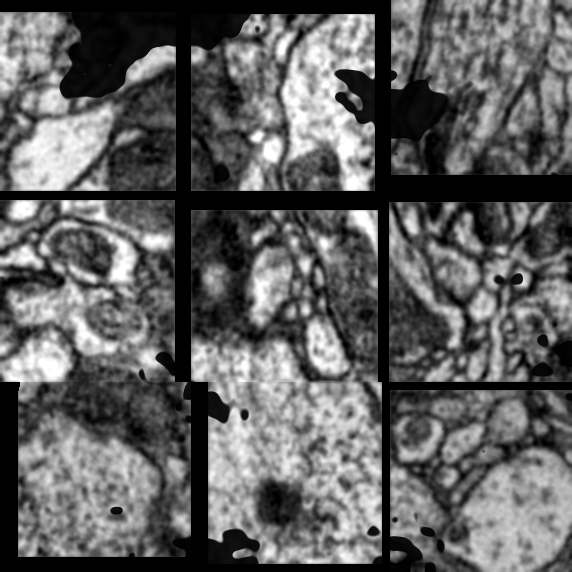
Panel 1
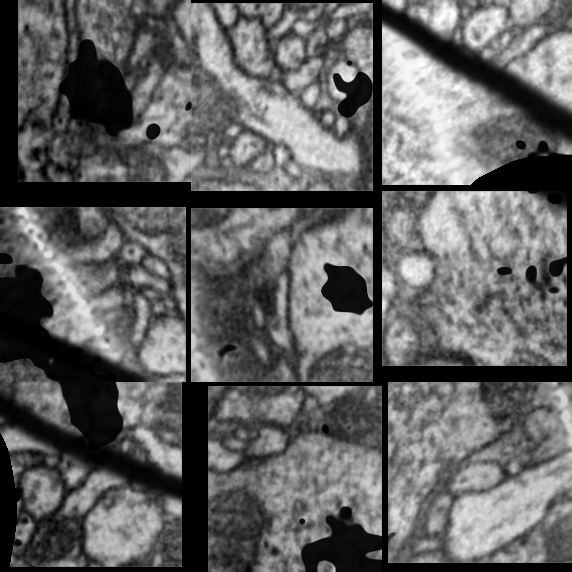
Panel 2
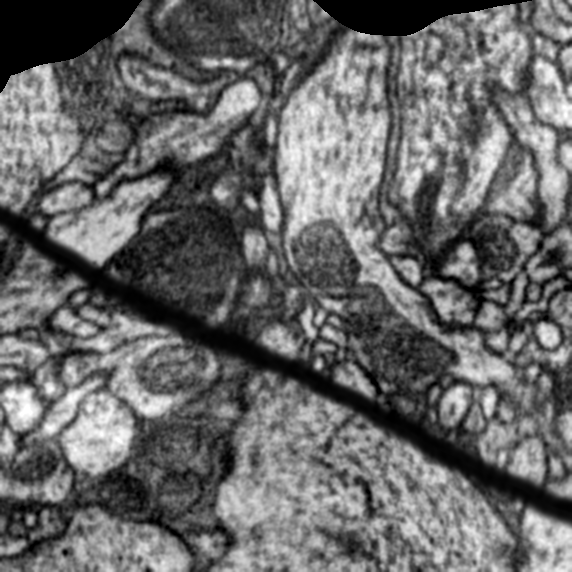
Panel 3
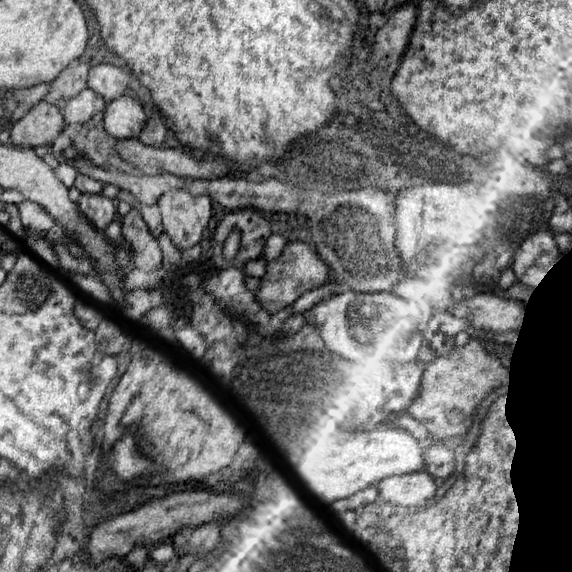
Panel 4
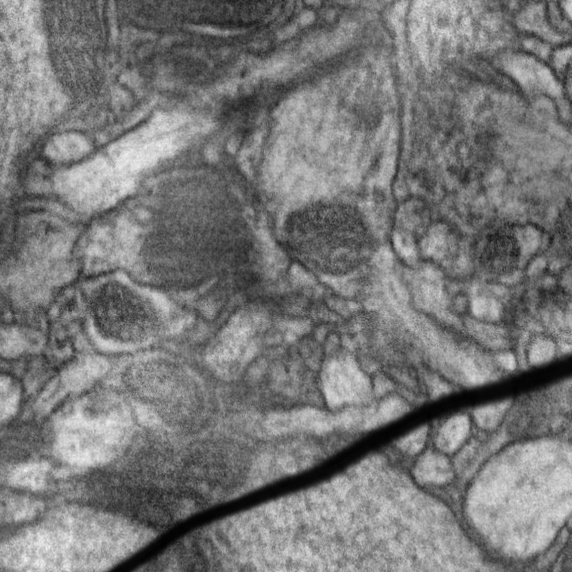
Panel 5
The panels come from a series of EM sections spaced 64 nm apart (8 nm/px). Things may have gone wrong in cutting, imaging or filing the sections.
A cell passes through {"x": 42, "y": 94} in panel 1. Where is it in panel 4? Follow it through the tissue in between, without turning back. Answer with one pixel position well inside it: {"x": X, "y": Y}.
{"x": 413, "y": 489}

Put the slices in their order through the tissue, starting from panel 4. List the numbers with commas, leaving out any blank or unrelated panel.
4, 5, 2, 3, 1

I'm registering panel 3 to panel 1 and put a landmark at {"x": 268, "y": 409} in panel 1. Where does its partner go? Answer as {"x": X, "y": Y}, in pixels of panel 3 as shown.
{"x": 302, "y": 441}

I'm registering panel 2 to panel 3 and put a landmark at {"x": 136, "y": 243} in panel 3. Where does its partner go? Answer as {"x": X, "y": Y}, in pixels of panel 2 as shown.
{"x": 536, "y": 526}

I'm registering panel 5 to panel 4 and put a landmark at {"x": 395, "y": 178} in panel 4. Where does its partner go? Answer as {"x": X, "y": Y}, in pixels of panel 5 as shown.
{"x": 156, "y": 464}

